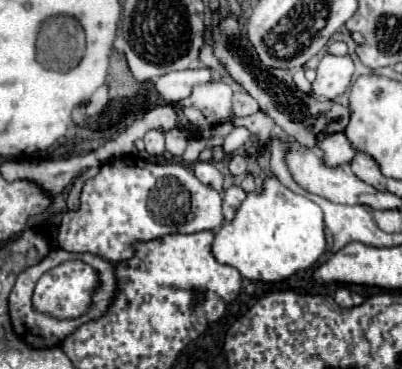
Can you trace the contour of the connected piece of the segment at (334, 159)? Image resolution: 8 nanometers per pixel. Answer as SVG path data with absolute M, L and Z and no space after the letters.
M335 133L333 137L321 137L319 149L325 153L325 163L333 165L333 167L349 163L355 153L355 149L349 145L349 141L343 133Z

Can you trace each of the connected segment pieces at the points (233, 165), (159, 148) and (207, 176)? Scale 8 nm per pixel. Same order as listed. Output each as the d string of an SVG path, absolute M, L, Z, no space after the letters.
M235 155L229 161L229 169L233 169L233 175L245 175L247 173L247 157L245 155Z
M149 131L143 137L143 141L145 141L145 151L149 155L153 155L153 157L163 155L163 151L165 151L165 137L163 137L161 131Z
M197 161L197 163L195 163L195 177L197 177L201 183L213 187L213 189L219 191L219 193L223 191L223 175L217 171L217 167L215 167L213 163Z

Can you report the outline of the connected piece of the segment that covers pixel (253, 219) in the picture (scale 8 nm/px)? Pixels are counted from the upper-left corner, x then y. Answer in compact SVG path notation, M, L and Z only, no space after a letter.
M277 177L263 183L261 193L249 193L235 219L225 223L213 241L219 263L235 267L251 281L281 281L297 271L309 269L325 251L323 211L311 199L293 193Z

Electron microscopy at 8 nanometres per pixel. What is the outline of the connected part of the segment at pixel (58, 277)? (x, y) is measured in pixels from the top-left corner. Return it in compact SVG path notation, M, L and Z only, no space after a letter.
M65 261L51 271L47 271L35 285L33 307L39 313L51 315L55 319L77 319L91 307L91 297L99 289L99 273L83 261Z

